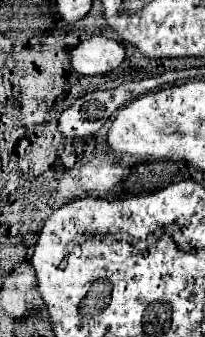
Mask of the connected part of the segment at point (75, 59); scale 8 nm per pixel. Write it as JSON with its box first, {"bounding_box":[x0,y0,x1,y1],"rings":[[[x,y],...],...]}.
{"bounding_box":[70,36,124,76],"rings":[[[94,36],[70,50],[70,66],[82,76],[106,74],[118,68],[124,60],[124,46],[104,36]]]}

